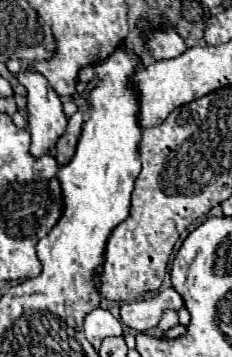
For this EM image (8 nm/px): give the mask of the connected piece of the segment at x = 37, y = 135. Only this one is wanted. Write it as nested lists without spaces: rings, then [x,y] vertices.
[[[31,63],[17,73],[17,79],[27,89],[31,153],[35,157],[43,153],[53,153],[53,143],[57,143],[57,135],[65,133],[67,123],[61,97],[39,71],[33,71]]]

